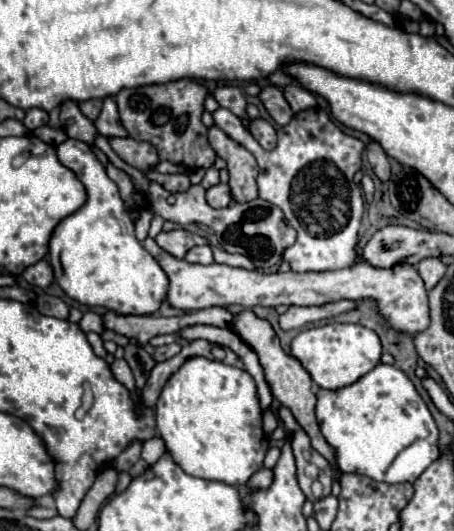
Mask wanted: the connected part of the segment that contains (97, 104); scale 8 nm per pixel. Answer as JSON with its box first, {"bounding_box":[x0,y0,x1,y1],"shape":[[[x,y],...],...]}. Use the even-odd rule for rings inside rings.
{"bounding_box":[79,99,103,121],"shape":[[[91,99],[91,101],[81,101],[81,103],[79,103],[83,115],[85,115],[87,119],[91,119],[91,121],[95,121],[95,119],[99,117],[99,113],[101,113],[101,105],[103,105],[101,99]]]}

